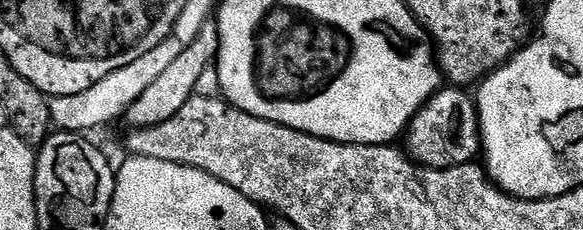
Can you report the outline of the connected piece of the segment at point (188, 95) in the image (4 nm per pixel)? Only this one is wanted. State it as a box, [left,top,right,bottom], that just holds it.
[126,18,220,129]

